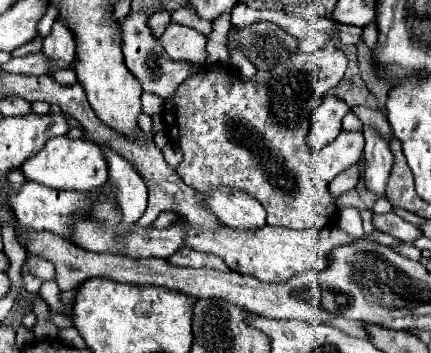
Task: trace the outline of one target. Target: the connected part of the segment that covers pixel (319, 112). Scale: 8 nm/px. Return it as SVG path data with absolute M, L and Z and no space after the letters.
M327 94L319 106L315 108L311 116L311 130L307 136L307 144L311 152L319 152L323 146L331 144L335 136L341 132L341 118L349 112L349 106L335 98L333 94Z

